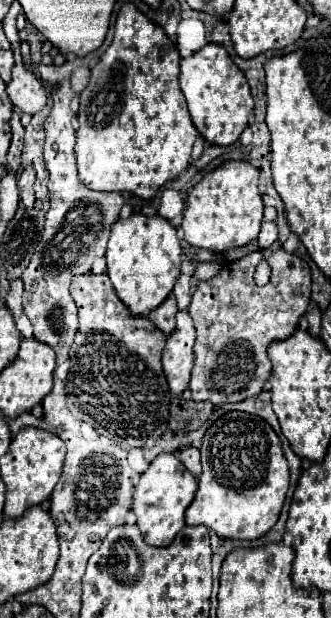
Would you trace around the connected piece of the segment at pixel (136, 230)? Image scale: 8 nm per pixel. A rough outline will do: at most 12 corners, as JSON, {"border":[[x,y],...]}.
{"border":[[160,215],[116,219],[108,277],[132,315],[172,291],[182,265]]}

